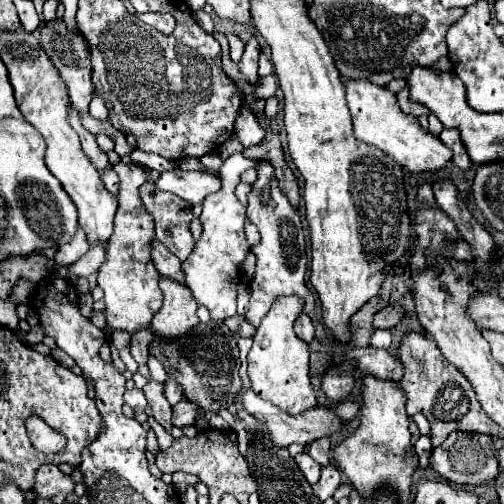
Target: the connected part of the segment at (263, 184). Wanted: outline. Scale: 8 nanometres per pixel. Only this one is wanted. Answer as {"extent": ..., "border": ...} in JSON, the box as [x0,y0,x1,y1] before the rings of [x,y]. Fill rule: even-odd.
{"extent":[254,162,274,198],"border":[[[256,162],[256,172],[258,172],[258,180],[254,184],[256,190],[264,190],[264,198],[268,198],[268,184],[274,178],[274,168],[270,162]]]}

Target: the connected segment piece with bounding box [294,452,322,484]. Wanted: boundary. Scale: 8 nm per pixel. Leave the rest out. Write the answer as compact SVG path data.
M306 452L296 454L296 456L294 456L294 460L296 460L298 468L302 470L302 474L306 476L306 480L308 480L310 484L316 484L316 482L318 482L318 478L320 478L320 470L322 470L322 466L320 466L318 462L314 462Z

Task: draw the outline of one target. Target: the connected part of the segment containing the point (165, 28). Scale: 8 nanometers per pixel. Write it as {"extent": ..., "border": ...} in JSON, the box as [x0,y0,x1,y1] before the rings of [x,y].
{"extent":[136,12,176,34],"border":[[[148,12],[148,14],[136,14],[142,22],[150,24],[152,28],[156,28],[158,32],[162,34],[170,34],[172,28],[176,26],[176,20],[172,14],[154,14],[154,12]]]}

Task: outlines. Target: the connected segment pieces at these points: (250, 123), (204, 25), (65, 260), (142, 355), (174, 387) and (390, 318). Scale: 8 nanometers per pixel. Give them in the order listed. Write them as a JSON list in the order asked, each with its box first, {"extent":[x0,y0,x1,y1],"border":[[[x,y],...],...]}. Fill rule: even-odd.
[{"extent":[236,108,266,146],"border":[[[242,108],[236,118],[236,136],[240,138],[240,142],[244,146],[254,146],[254,144],[262,142],[264,134],[266,134],[266,130],[258,124],[256,116],[250,110]]]},{"extent":[194,9,215,35],"border":[[[200,9],[194,12],[194,17],[196,22],[200,25],[200,27],[208,34],[212,35],[215,31],[215,26],[212,21],[211,16],[206,13],[203,9]]]},{"extent":[54,228,90,266],"border":[[[78,228],[76,234],[72,236],[72,240],[60,246],[60,250],[58,250],[54,262],[56,262],[58,266],[68,266],[68,264],[76,262],[80,256],[84,256],[84,254],[88,252],[88,248],[90,248],[90,246],[86,244],[86,236],[84,236],[84,232]]]},{"extent":[132,330,148,365],"border":[[[140,330],[136,334],[136,342],[132,342],[132,356],[139,365],[146,364],[146,360],[148,360],[148,334],[146,334],[146,330]]]},{"extent":[164,380,184,406],"border":[[[166,380],[166,382],[164,382],[164,396],[166,396],[166,400],[174,406],[174,404],[180,402],[180,398],[182,398],[184,394],[182,394],[182,388],[180,388],[174,380]]]},{"extent":[374,306,406,328],"border":[[[388,306],[388,308],[374,314],[374,328],[394,328],[396,324],[400,324],[400,320],[404,316],[406,316],[404,308]]]}]

